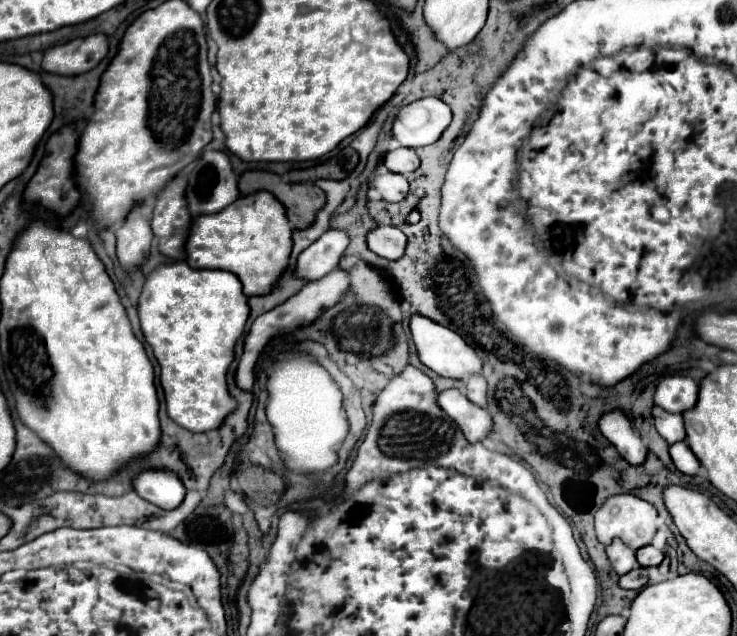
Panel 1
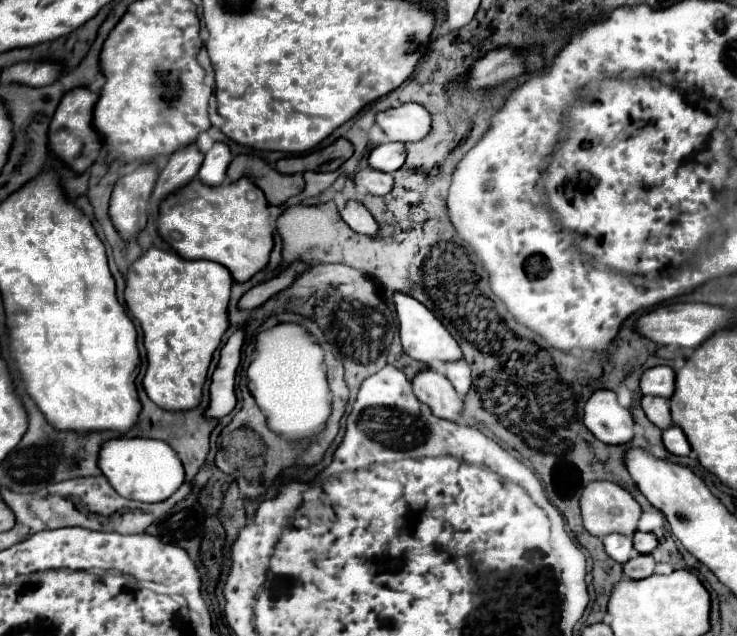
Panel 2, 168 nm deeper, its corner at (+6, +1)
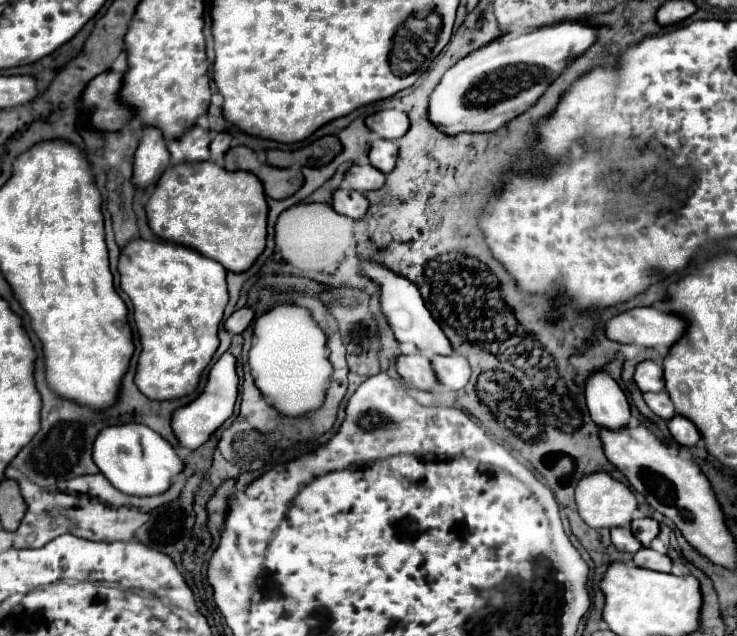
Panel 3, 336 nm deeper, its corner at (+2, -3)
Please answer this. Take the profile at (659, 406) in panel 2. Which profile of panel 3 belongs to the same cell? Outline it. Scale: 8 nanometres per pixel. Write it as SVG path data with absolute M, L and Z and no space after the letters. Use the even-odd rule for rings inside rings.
M661 391L661 393L643 393L643 399L645 399L645 403L649 405L649 409L657 417L661 417L663 421L673 419L675 411L673 411L673 403L671 403L669 393L665 393L665 391Z

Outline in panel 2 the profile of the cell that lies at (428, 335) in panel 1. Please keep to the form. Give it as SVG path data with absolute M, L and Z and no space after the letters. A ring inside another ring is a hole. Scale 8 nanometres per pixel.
M395 293L395 307L397 307L397 317L399 317L399 335L401 335L401 345L407 355L421 363L431 363L431 361L449 361L449 359L461 359L461 349L457 347L457 341L451 337L451 333L443 327L443 323L417 299L405 293Z

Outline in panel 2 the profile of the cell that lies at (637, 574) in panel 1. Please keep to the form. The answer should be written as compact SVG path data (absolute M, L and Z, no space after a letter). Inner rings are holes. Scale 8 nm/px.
M637 555L635 559L629 559L623 565L623 573L625 573L625 577L631 577L631 579L645 579L645 577L653 575L655 573L653 555Z

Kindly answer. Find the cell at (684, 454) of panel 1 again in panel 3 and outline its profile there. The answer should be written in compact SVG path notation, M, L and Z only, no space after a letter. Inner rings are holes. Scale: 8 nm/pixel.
M675 415L669 421L669 431L671 431L671 437L675 439L675 443L679 443L683 447L695 447L697 441L699 441L697 427L689 419L685 419L681 415Z

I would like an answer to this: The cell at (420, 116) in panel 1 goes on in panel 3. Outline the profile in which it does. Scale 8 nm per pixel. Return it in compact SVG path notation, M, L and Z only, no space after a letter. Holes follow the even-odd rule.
M397 109L377 111L375 115L367 117L365 123L381 139L391 139L391 141L401 139L409 131L409 117L403 111L397 111Z

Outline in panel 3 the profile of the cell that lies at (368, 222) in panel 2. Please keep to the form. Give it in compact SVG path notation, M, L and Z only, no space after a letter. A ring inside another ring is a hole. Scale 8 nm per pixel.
M337 189L333 193L333 203L331 207L341 213L347 215L351 219L361 219L369 207L369 201L365 199L365 195L357 193L357 191L345 191L345 189Z

